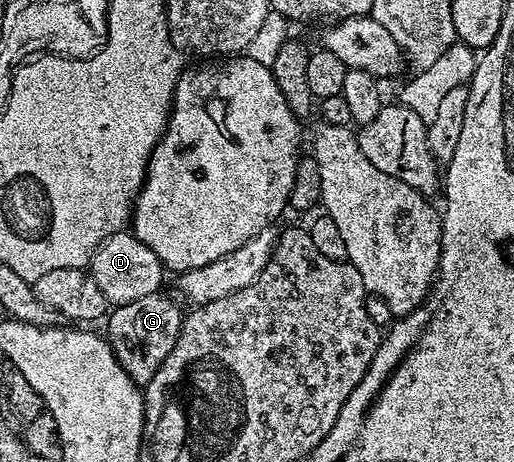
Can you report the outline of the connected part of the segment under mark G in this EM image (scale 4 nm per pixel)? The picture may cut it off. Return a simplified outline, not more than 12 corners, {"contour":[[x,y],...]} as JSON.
{"contour":[[166,295],[107,314],[106,340],[141,387],[174,351],[185,314]]}

